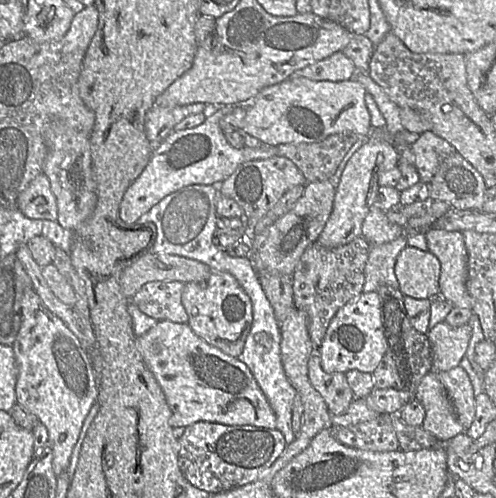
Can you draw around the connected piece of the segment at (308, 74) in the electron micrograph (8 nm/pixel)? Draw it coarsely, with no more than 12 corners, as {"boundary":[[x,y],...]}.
{"boundary":[[343,51],[295,71],[291,78],[346,81],[358,72]]}

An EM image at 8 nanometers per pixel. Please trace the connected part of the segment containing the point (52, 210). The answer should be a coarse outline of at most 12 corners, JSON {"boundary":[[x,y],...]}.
{"boundary":[[40,173],[16,208],[33,220],[57,219],[56,198]]}

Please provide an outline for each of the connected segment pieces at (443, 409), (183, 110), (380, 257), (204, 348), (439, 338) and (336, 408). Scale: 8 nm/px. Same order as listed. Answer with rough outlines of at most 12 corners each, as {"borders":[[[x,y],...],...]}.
{"borders":[[[434,372],[414,399],[425,410],[422,428],[437,440],[465,432]],[[205,103],[174,107],[153,105],[145,132],[153,151],[180,121],[203,112]],[[406,235],[371,245],[363,293],[396,287],[393,265]],[[160,320],[142,359],[170,425],[276,428],[245,363]],[[446,321],[429,328],[432,371],[448,371],[466,357],[470,325]],[[315,351],[308,376],[331,415],[355,399],[345,373],[327,373]]]}

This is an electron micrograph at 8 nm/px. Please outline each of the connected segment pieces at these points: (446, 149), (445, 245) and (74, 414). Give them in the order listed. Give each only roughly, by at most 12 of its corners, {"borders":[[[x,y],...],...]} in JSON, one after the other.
{"borders":[[[431,131],[409,147],[420,182],[429,183],[455,149]],[[429,228],[427,250],[441,264],[438,295],[471,309],[463,232]],[[24,288],[16,405],[68,468],[97,404],[91,356]]]}

